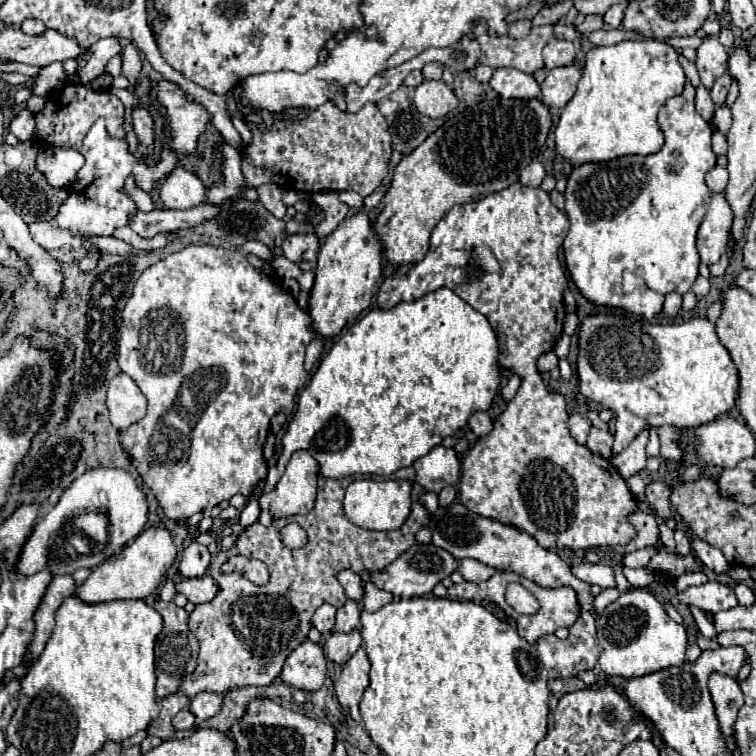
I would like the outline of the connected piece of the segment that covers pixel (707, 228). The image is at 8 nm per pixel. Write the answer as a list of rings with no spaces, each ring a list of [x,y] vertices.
[[[714,194],[710,208],[706,212],[706,218],[700,224],[700,230],[696,236],[698,254],[704,264],[708,264],[708,266],[716,264],[720,260],[720,256],[724,254],[730,224],[732,224],[732,210],[730,210],[724,194]]]

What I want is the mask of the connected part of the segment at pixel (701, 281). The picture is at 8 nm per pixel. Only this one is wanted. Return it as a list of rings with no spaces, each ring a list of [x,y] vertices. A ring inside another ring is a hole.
[[[698,276],[698,278],[696,278],[696,282],[692,284],[692,288],[690,288],[690,290],[696,294],[696,298],[704,298],[704,296],[710,292],[710,282],[708,282],[708,278]]]

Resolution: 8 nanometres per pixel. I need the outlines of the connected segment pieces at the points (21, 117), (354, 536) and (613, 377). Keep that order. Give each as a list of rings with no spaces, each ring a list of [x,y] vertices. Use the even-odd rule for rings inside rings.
[[[24,108],[20,114],[16,114],[10,122],[10,130],[12,134],[20,140],[20,142],[26,142],[32,138],[32,132],[34,132],[34,118],[32,118],[32,112],[28,108]]]
[[[320,476],[318,498],[308,514],[294,518],[274,518],[270,526],[254,522],[238,534],[234,548],[212,556],[210,576],[218,582],[220,590],[212,602],[198,604],[188,620],[190,630],[200,642],[198,666],[192,674],[184,678],[180,686],[180,690],[188,698],[194,698],[200,692],[226,694],[228,690],[240,686],[272,684],[272,680],[282,672],[282,664],[288,654],[306,640],[308,630],[312,628],[310,618],[316,608],[324,602],[330,602],[334,608],[340,608],[346,602],[344,590],[336,580],[338,572],[344,568],[368,570],[370,574],[384,570],[416,542],[418,530],[430,524],[432,514],[424,508],[422,502],[418,502],[418,496],[426,494],[420,484],[414,484],[412,488],[412,512],[402,528],[392,532],[374,532],[352,524],[344,516],[342,498],[346,486],[356,478],[360,476],[348,476],[338,480]],[[288,522],[300,522],[302,528],[308,532],[308,544],[304,548],[288,550],[282,544],[278,532]],[[236,554],[258,558],[268,564],[270,582],[266,586],[256,586],[238,572],[222,572],[220,566]]]
[[[606,314],[606,316],[588,316],[582,320],[580,326],[580,352],[578,352],[578,366],[580,366],[580,392],[588,398],[592,398],[594,402],[598,402],[604,408],[610,408],[616,414],[616,434],[614,434],[614,444],[612,444],[612,456],[620,454],[630,442],[632,438],[642,430],[642,428],[658,428],[658,426],[678,426],[678,428],[696,428],[702,424],[712,422],[716,416],[730,412],[736,398],[738,398],[738,370],[726,350],[726,346],[722,346],[722,342],[716,336],[714,324],[706,318],[694,318],[688,320],[684,324],[648,324],[648,322],[632,322],[628,324],[626,316],[618,316],[618,314]]]

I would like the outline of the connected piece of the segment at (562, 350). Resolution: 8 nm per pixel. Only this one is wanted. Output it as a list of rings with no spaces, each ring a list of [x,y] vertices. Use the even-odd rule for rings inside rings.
[[[565,333],[561,335],[554,346],[554,353],[559,359],[568,359],[571,337]]]

